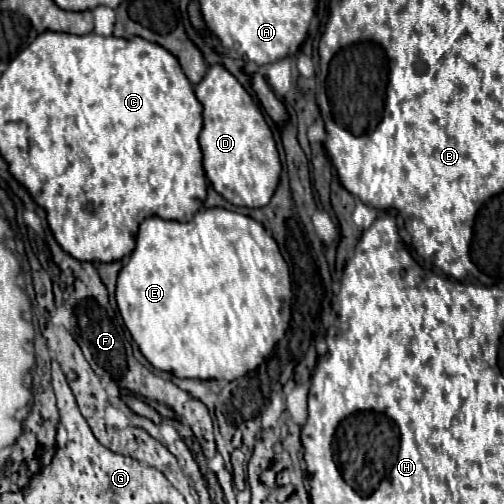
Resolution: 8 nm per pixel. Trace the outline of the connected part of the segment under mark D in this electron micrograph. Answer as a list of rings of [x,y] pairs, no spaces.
[[[215,64],[195,86],[195,96],[203,106],[203,130],[199,144],[203,168],[213,190],[233,206],[259,208],[269,204],[281,174],[281,162],[273,134],[249,92],[223,66]]]

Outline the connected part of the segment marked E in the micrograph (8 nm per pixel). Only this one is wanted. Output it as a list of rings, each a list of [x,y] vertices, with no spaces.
[[[203,208],[193,216],[189,222],[177,222],[177,220],[163,220],[163,218],[147,218],[141,222],[139,232],[137,232],[137,246],[131,252],[127,264],[119,272],[117,280],[117,308],[119,314],[131,332],[133,340],[137,342],[141,354],[157,368],[171,372],[177,378],[197,378],[197,380],[227,380],[231,382],[233,378],[239,378],[241,374],[247,374],[249,370],[255,370],[259,364],[267,360],[275,350],[275,344],[283,340],[285,332],[290,327],[292,316],[291,302],[291,276],[277,242],[273,244],[273,238],[265,232],[265,228],[255,222],[249,216],[243,216],[239,212],[231,212],[225,208]]]

